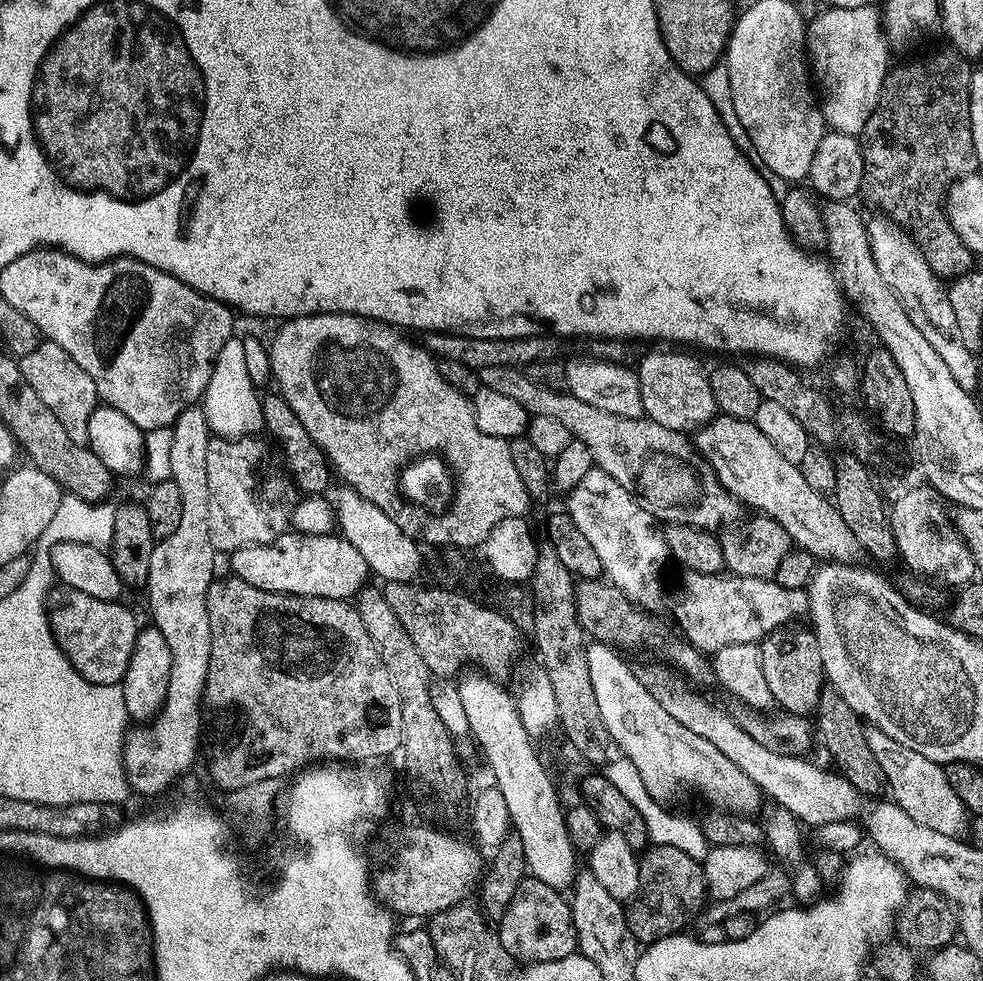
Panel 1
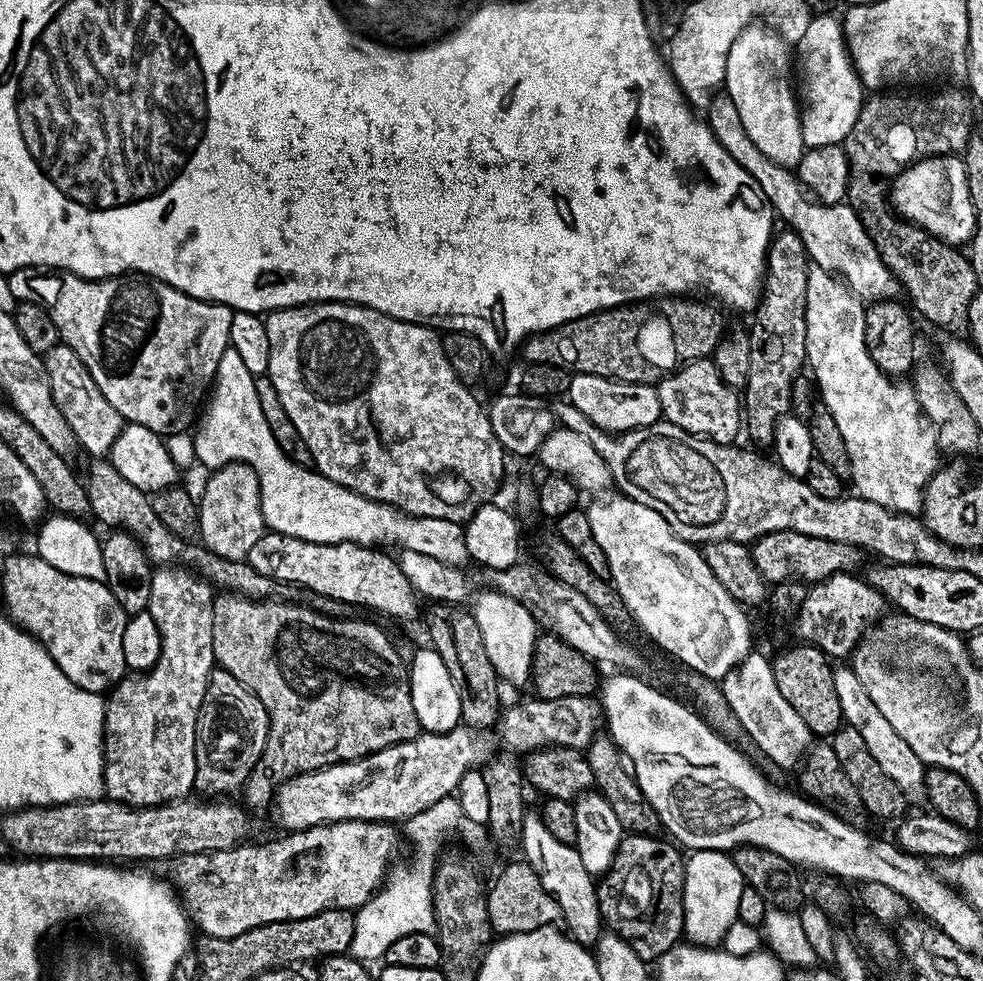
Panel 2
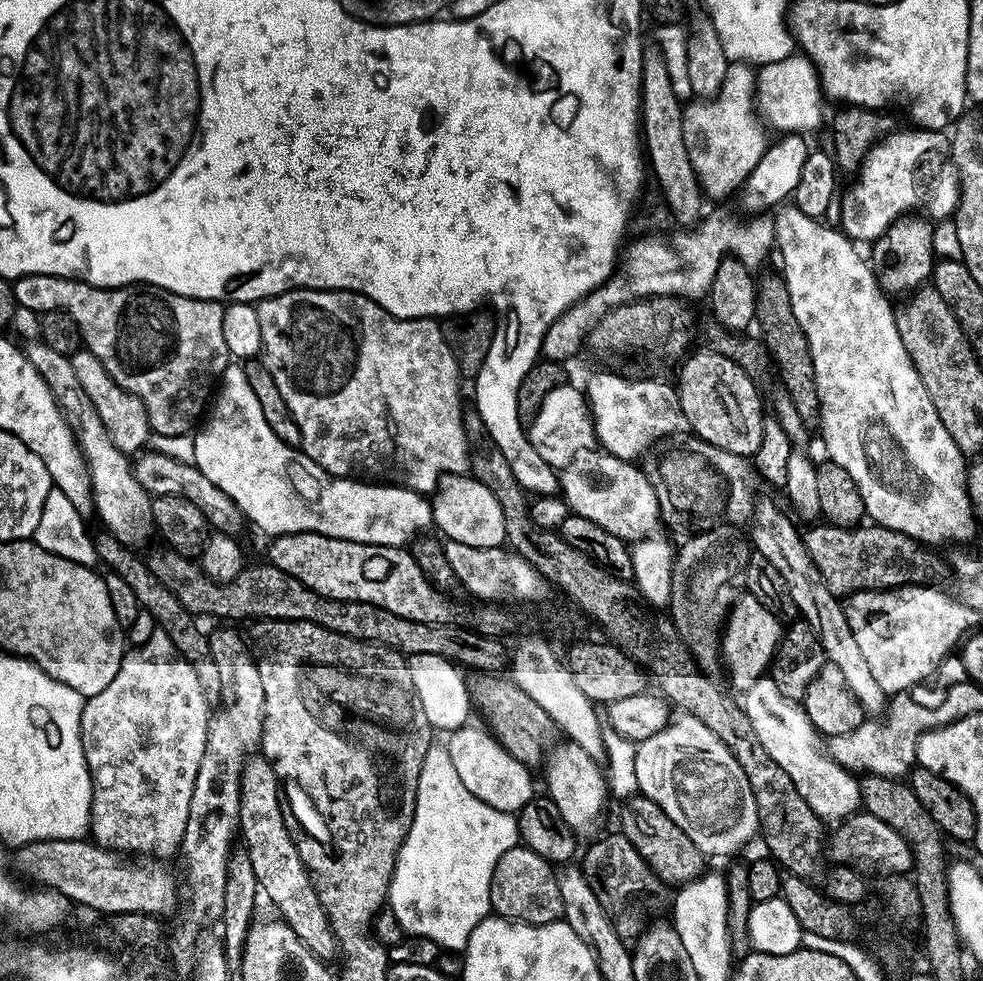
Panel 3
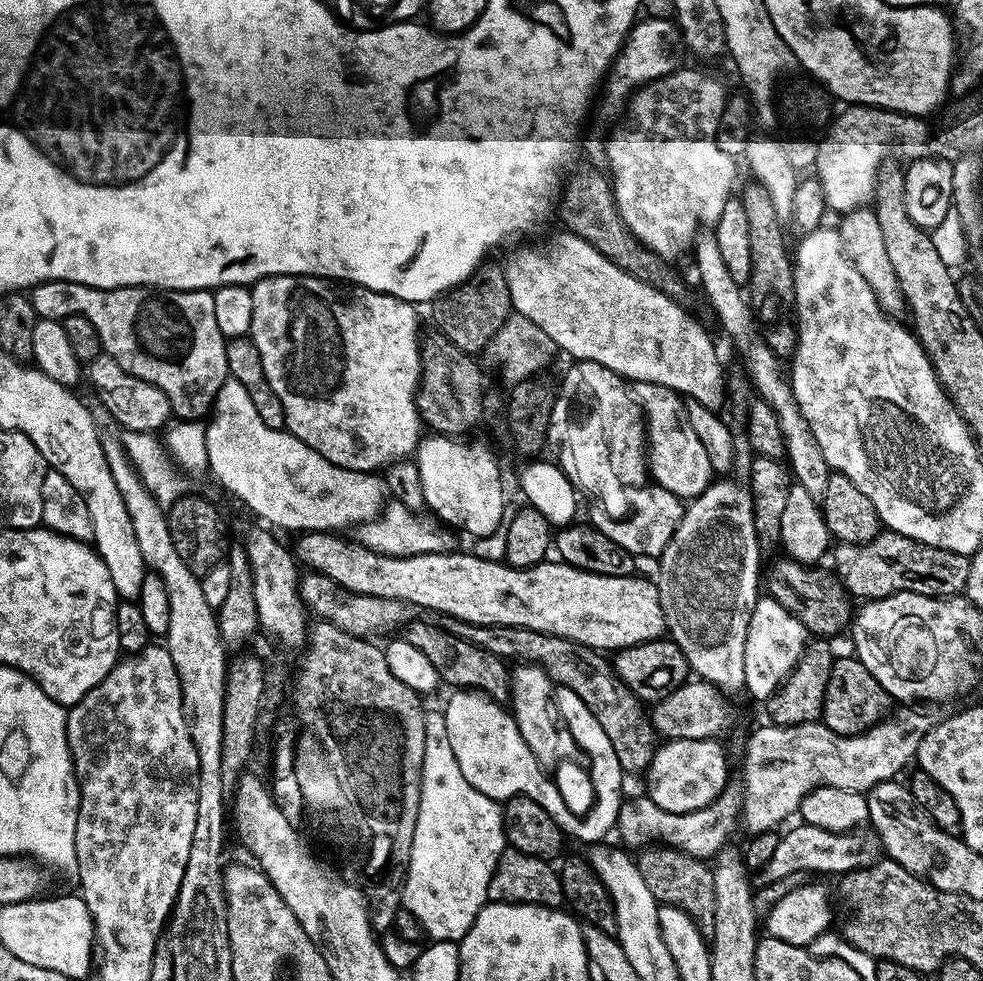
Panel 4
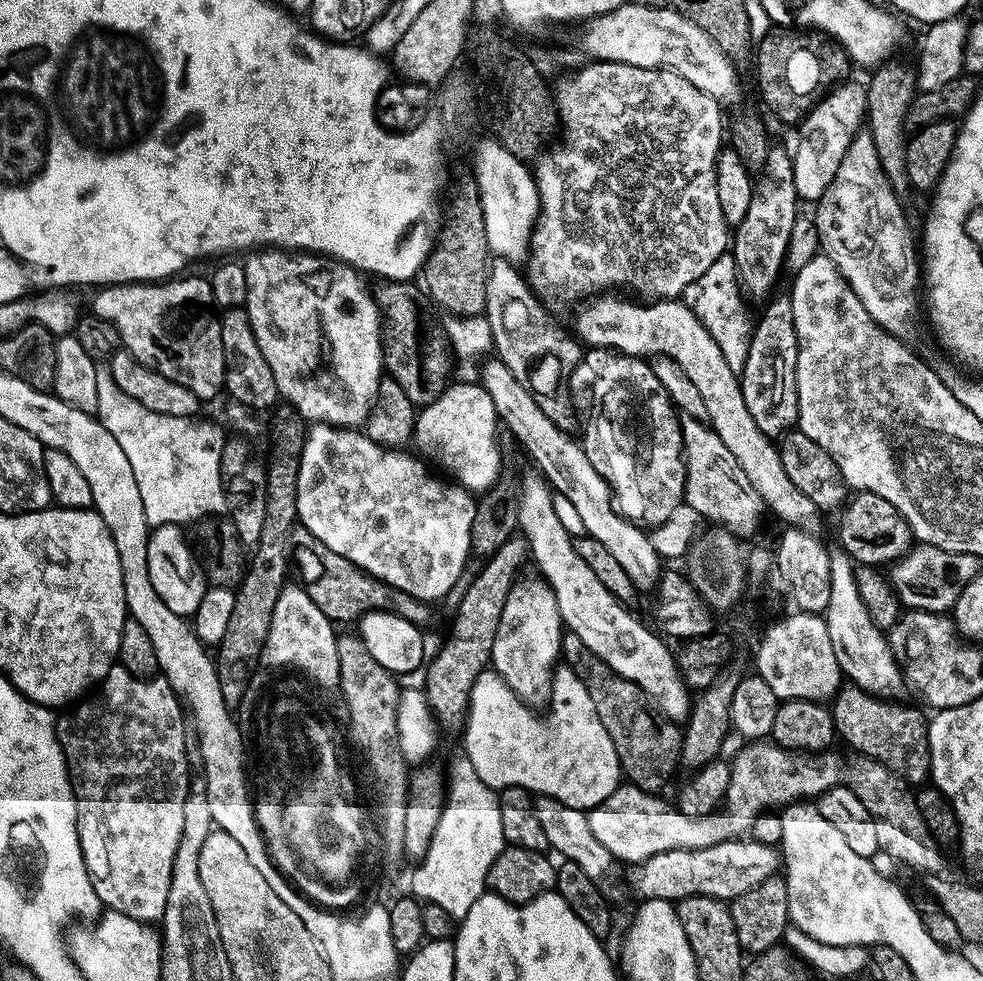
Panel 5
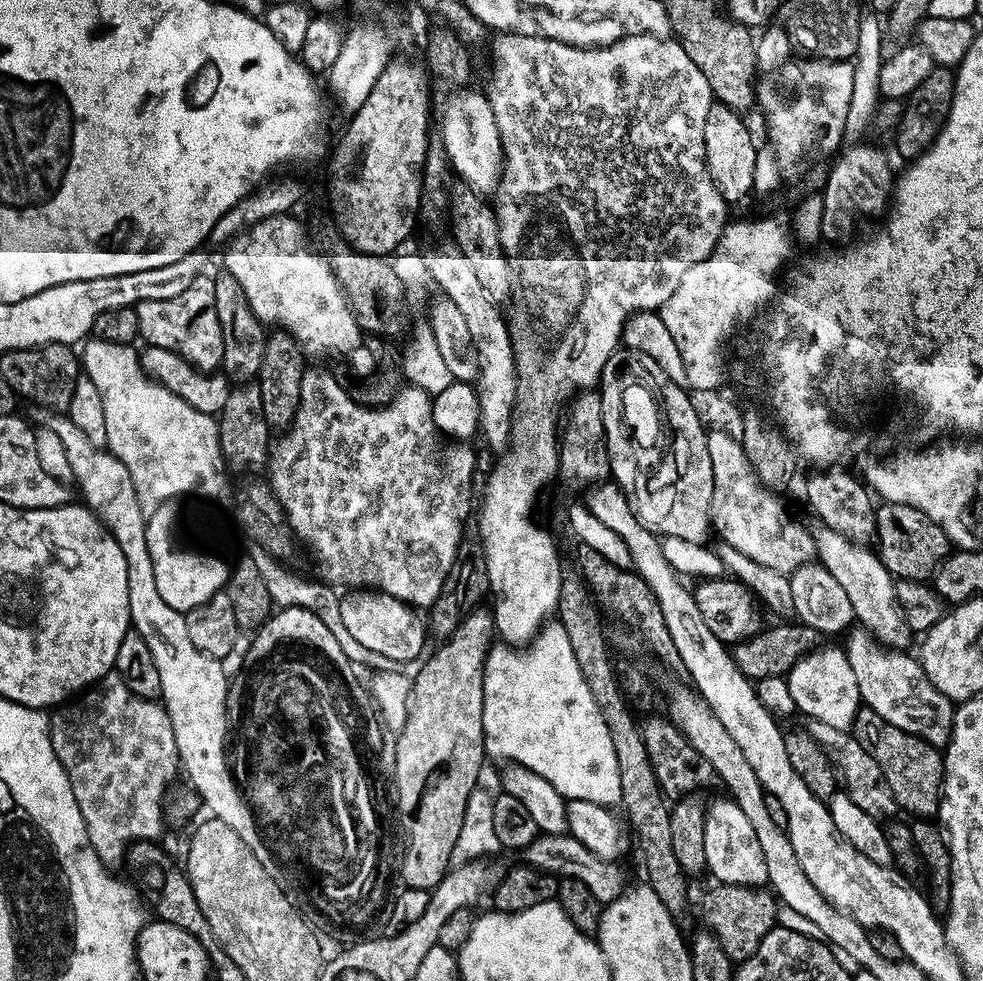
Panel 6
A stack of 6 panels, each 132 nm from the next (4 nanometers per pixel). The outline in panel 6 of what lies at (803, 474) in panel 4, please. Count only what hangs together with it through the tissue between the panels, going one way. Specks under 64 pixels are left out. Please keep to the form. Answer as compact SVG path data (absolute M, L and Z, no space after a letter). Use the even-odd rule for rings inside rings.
M859 626L853 627L847 636L844 649L850 668L858 681L863 705L874 710L892 726L922 737L935 748L947 747L949 738L952 737L956 706L929 679L925 678L925 670L919 659L913 655L910 657L909 653L899 649L885 648Z

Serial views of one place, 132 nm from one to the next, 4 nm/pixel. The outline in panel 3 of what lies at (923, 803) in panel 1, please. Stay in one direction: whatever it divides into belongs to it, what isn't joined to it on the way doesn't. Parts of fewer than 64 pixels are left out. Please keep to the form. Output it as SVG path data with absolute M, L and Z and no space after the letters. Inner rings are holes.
M762 499L757 503L751 528L750 540L755 551L766 558L785 580L787 599L800 611L797 613L802 619L818 634L827 663L842 670L842 678L846 678L846 686L850 686L854 698L858 698L864 713L872 718L879 717L885 711L886 693L882 690L882 686L878 686L874 673L870 671L870 665L866 663L862 649L858 647L858 642L854 638L854 630L850 630L841 597L833 594L826 586L822 574L818 574L804 545L801 529L796 529L792 525L791 518L783 516L772 501Z

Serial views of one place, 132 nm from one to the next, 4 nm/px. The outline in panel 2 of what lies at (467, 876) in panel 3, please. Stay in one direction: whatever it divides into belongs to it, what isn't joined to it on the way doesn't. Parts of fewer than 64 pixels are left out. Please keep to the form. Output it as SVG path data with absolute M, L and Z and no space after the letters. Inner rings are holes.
M456 798L434 802L434 806L414 814L403 828L413 850L416 851L412 856L412 868L404 868L401 872L393 871L385 879L380 891L355 913L356 929L350 949L354 960L379 961L386 954L386 950L390 950L390 946L398 942L398 938L406 938L406 934L432 932L436 927L436 911L432 905L432 879L436 874L438 857L445 847L443 844L456 828L468 844L476 844L486 836L481 825L470 822L470 818L464 816L459 799Z

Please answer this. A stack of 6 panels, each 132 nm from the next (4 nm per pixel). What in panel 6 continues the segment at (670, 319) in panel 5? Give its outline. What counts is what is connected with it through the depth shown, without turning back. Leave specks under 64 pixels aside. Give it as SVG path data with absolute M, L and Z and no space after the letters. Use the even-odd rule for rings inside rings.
M823 526L817 529L814 532L816 556L819 563L834 576L835 581L843 587L843 592L850 598L855 623L885 648L907 649L910 633L900 603L896 601L896 580L886 570L879 555L871 547L855 544L842 534L838 534L838 530Z

